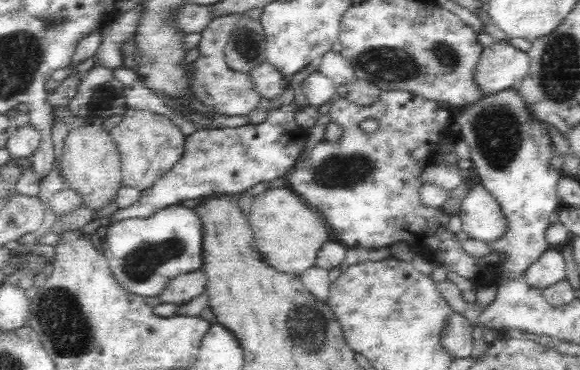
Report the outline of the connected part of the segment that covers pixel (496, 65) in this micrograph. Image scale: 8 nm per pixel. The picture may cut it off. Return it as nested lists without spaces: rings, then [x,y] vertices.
[[[498,42],[483,48],[475,81],[487,94],[515,88],[529,72],[529,53],[518,50],[511,43]]]

